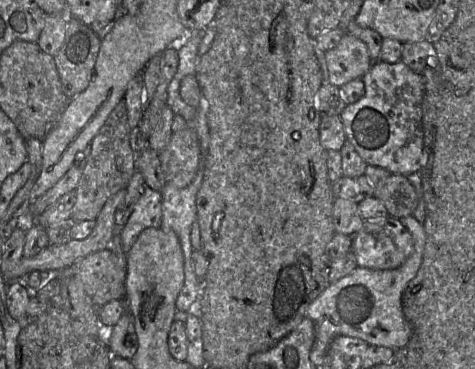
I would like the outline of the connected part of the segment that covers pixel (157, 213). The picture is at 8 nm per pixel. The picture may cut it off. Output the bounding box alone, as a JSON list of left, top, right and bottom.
[119,183,162,253]

